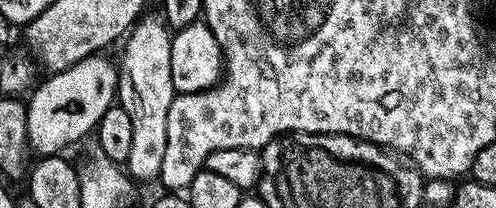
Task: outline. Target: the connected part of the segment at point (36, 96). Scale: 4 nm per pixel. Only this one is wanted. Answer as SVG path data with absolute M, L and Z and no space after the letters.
M104 55L87 57L74 67L70 67L61 73L54 73L44 78L31 90L27 98L28 107L28 143L31 152L36 155L60 155L71 145L76 145L88 132L95 130L100 124L102 115L117 100L118 97L118 65L107 61Z

